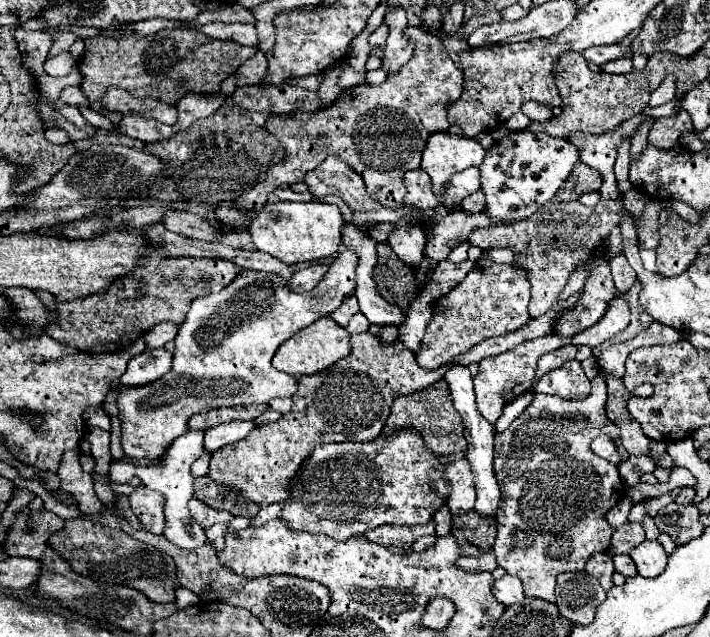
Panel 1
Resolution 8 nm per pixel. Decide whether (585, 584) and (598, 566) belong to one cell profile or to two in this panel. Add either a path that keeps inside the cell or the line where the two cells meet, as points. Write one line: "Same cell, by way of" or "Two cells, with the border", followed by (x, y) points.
Two cells, with the border (585, 570), (590, 575), (593, 575), (596, 579), (598, 579), (600, 585), (602, 585), (602, 587), (607, 592)

